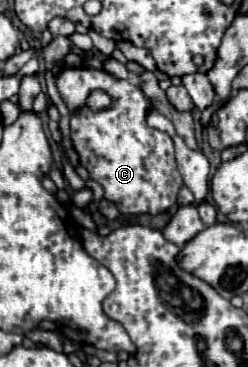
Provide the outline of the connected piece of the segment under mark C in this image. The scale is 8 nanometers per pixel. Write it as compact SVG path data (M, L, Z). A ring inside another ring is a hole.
M80 65L64 67L56 75L56 87L72 113L70 137L80 163L88 169L90 179L104 187L104 197L112 201L120 213L158 215L176 205L176 195L184 183L176 169L174 141L168 133L146 125L152 103L142 93L140 85L116 79L102 69L88 69L86 65ZM94 91L108 93L112 105L102 111L92 111L86 105L86 99Z

